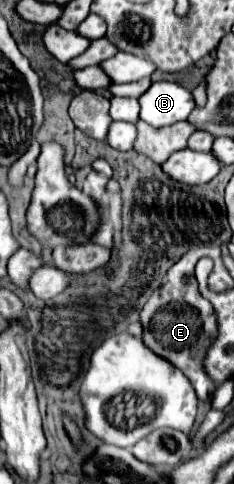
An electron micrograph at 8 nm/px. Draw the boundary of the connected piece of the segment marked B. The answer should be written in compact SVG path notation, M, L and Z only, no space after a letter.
M154 82L140 98L140 120L154 128L186 120L194 108L192 94L176 82Z

